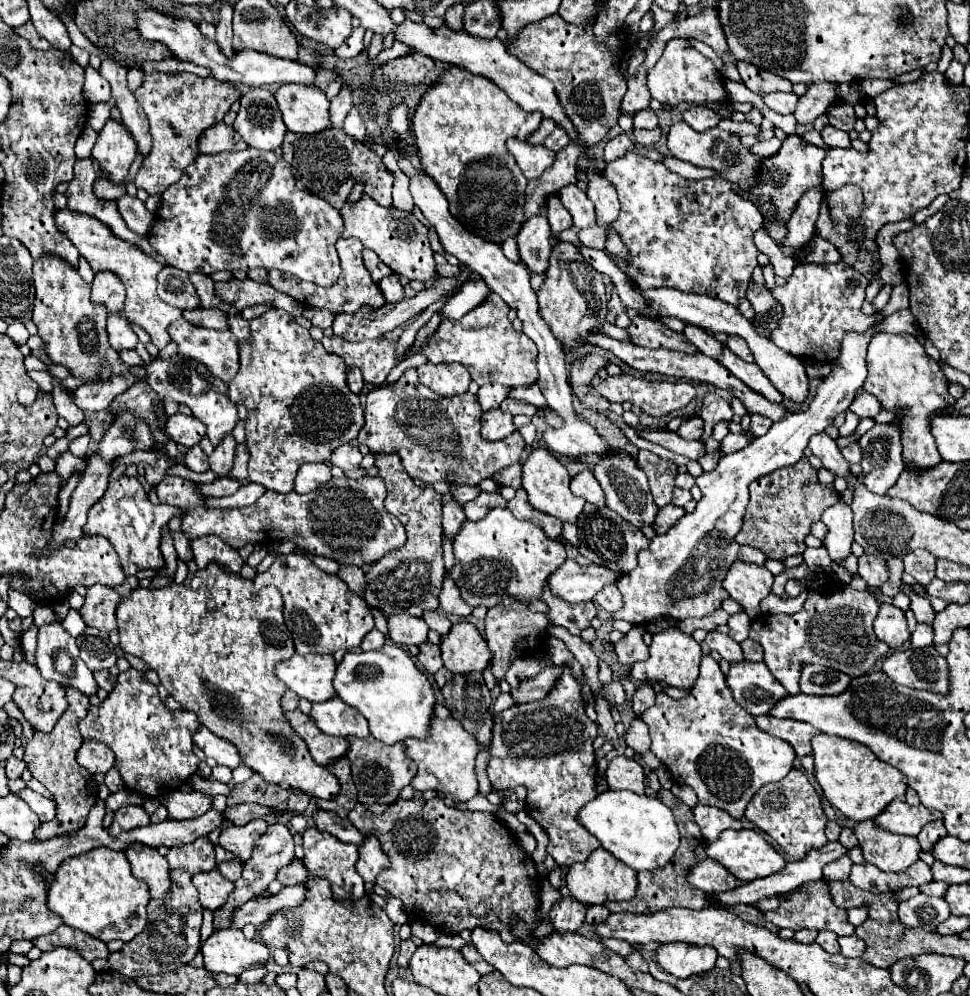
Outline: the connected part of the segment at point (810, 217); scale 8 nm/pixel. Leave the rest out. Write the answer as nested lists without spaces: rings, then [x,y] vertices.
[[[808,190],[802,196],[792,218],[786,224],[788,234],[786,234],[786,240],[782,240],[780,244],[782,254],[792,256],[794,250],[800,250],[814,236],[814,224],[818,220],[820,200],[822,200],[822,190]]]

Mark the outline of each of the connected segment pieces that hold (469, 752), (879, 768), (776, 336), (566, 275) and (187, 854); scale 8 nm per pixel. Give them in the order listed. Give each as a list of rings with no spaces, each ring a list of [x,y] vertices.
[[[438,720],[430,724],[430,736],[426,740],[404,740],[406,754],[416,762],[418,772],[412,780],[412,786],[420,792],[440,790],[444,796],[450,796],[456,804],[468,802],[478,796],[478,780],[474,772],[474,762],[478,750],[478,740],[462,728],[458,720]]]
[[[818,734],[812,738],[814,778],[820,784],[828,802],[838,808],[846,818],[862,822],[878,816],[894,798],[904,800],[908,788],[904,774],[898,768],[878,760],[878,756],[860,742],[840,736]]]
[[[844,262],[834,264],[796,264],[784,286],[772,290],[774,300],[784,308],[778,328],[772,330],[772,342],[802,360],[832,362],[838,358],[842,338],[850,332],[862,332],[876,318],[862,314],[868,278]]]
[[[556,244],[550,254],[550,266],[546,270],[544,286],[538,292],[538,314],[542,314],[542,320],[550,326],[552,334],[562,342],[564,350],[572,352],[584,346],[582,338],[586,338],[590,330],[602,332],[608,314],[606,302],[608,300],[602,274],[594,270],[590,262],[584,260],[584,256],[574,244]]]
[[[208,836],[196,838],[196,842],[174,846],[166,856],[170,864],[170,880],[172,888],[166,898],[148,902],[148,924],[146,928],[130,942],[122,946],[120,952],[112,952],[108,964],[112,970],[136,978],[136,976],[152,976],[168,970],[178,970],[188,964],[202,948],[200,944],[200,926],[202,926],[202,906],[198,902],[198,890],[194,890],[192,876],[198,872],[208,872],[216,868],[216,852],[214,844]]]

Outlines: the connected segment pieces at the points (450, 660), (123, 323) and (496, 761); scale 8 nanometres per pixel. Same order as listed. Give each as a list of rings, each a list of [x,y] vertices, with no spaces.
[[[454,622],[450,632],[440,638],[440,648],[444,666],[452,674],[470,674],[474,670],[484,672],[490,666],[492,652],[470,622]]]
[[[110,314],[108,316],[108,340],[110,340],[110,346],[120,352],[124,348],[136,348],[138,344],[138,336],[136,332],[132,330],[128,318],[120,316],[120,314]]]
[[[562,666],[562,678],[558,678],[558,686],[550,690],[550,696],[538,702],[518,704],[504,710],[496,718],[496,724],[492,728],[492,760],[488,764],[488,778],[492,786],[500,790],[508,790],[518,784],[524,784],[528,788],[526,810],[530,810],[530,816],[546,830],[550,838],[548,854],[552,854],[552,858],[560,866],[572,866],[576,862],[584,862],[600,846],[598,838],[594,838],[594,834],[590,834],[578,822],[578,810],[582,810],[586,802],[598,796],[596,790],[598,768],[592,748],[596,736],[598,736],[598,724],[586,716],[586,700],[582,696],[582,686],[574,678],[570,666]]]

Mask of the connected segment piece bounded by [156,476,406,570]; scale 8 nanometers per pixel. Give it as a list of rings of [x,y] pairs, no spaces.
[[[166,476],[156,486],[156,492],[160,502],[186,510],[182,516],[182,532],[190,540],[212,534],[232,548],[242,548],[248,542],[268,542],[268,538],[296,540],[298,548],[332,558],[340,564],[360,566],[362,570],[370,568],[386,552],[406,544],[402,522],[384,508],[386,484],[378,476],[362,476],[358,480],[346,476],[332,478],[310,494],[298,494],[294,490],[288,494],[274,494],[274,490],[266,490],[252,506],[230,510],[204,508],[204,496],[194,490],[194,482],[176,476]]]

